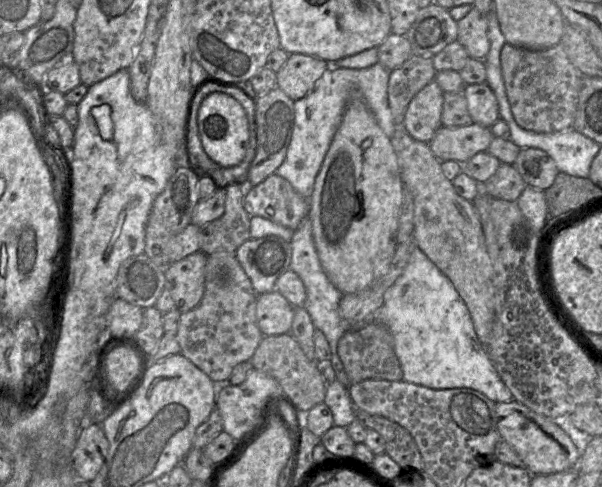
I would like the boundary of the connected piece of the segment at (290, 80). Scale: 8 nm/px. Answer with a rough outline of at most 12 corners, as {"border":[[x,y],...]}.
{"border":[[289,54],[277,87],[293,101],[308,95],[329,63]]}

